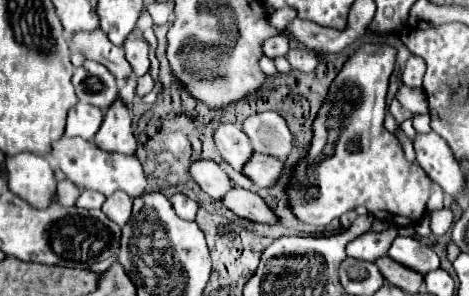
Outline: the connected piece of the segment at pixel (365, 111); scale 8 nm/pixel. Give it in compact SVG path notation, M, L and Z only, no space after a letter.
M362 44L350 60L344 64L336 80L332 82L328 96L314 120L314 140L308 156L298 164L292 176L292 184L288 190L292 212L306 224L326 226L334 218L340 218L344 212L364 206L372 212L374 218L386 220L394 226L404 226L406 222L418 222L424 216L426 202L430 198L430 178L422 168L404 158L400 142L394 134L384 128L384 112L386 112L386 92L388 82L394 70L396 50L386 44Z

